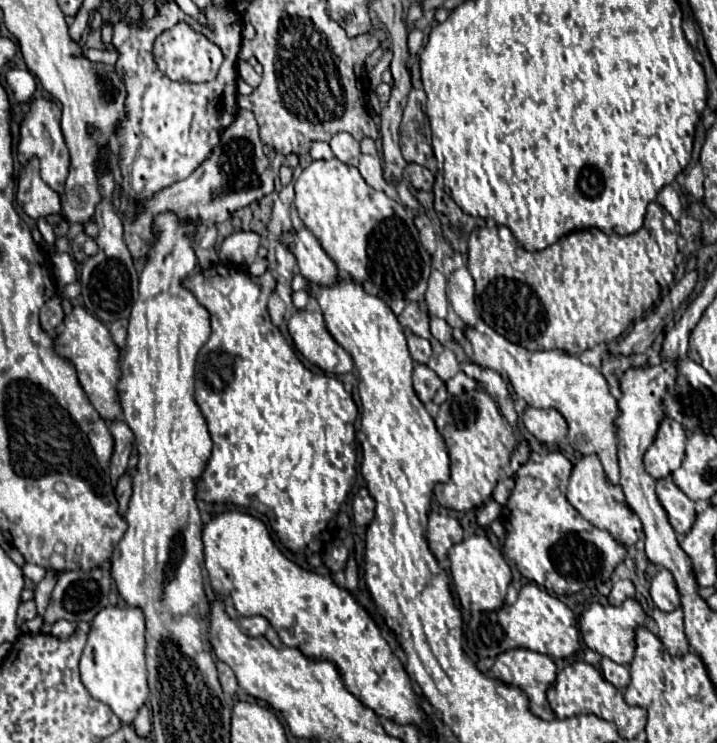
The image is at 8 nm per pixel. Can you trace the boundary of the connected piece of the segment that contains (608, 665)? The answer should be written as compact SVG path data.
M603 657L601 663L599 663L599 671L601 671L603 679L609 681L611 685L615 685L617 689L627 687L629 675L627 675L627 667L625 667L625 665L619 665L619 663L615 663L615 661Z

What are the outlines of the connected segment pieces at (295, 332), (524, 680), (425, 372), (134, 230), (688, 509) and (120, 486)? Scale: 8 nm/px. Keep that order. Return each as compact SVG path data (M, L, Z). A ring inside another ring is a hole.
M297 311L289 319L289 333L303 357L323 371L341 375L353 369L351 355L339 347L339 343L335 343L319 311Z
M511 649L511 651L505 651L505 653L501 653L495 659L495 665L491 667L491 675L497 681L505 683L505 685L513 685L513 687L521 689L527 695L527 699L529 699L531 713L535 713L537 717L541 717L545 721L553 721L553 717L555 717L553 709L547 703L547 697L545 697L547 687L555 681L555 673L557 673L557 667L555 667L555 663L553 663L553 659L549 655L535 653L535 651L529 651L529 649Z
M415 363L415 369L413 369L413 389L417 393L417 397L423 401L423 403L429 403L437 389L443 385L443 381L437 377L437 373L433 369L429 369L427 365L419 365Z
M239 111L235 121L221 133L219 143L211 151L211 155L183 181L173 183L171 187L161 189L147 201L147 209L129 223L123 219L125 225L125 243L133 257L145 257L147 247L151 247L151 239L155 239L151 231L151 219L159 211L179 211L179 215L187 215L187 219L199 219L199 223L223 223L231 217L237 209L259 201L265 195L273 193L275 185L275 171L269 159L263 155L263 141L259 137L259 125L251 111Z
M671 477L657 479L657 497L667 511L675 533L685 535L695 521L695 503L673 483Z
M123 475L115 487L115 497L119 501L119 515L127 513L127 503L131 497L131 479L127 475Z

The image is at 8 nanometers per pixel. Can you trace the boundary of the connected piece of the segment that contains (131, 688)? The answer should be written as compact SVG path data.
M109 605L101 609L87 635L87 645L79 663L81 681L87 691L101 703L107 703L121 723L133 723L139 707L147 701L147 667L145 667L145 621L139 607Z

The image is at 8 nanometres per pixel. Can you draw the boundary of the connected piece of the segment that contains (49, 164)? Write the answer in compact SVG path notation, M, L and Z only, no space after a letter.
M33 99L31 101L31 111L25 115L23 123L21 123L21 139L19 139L19 147L17 147L17 159L21 165L25 165L31 159L39 159L41 163L41 179L59 195L63 195L63 187L65 187L65 179L67 179L67 171L71 165L71 157L61 133L61 125L59 125L59 105L55 101L49 99Z

